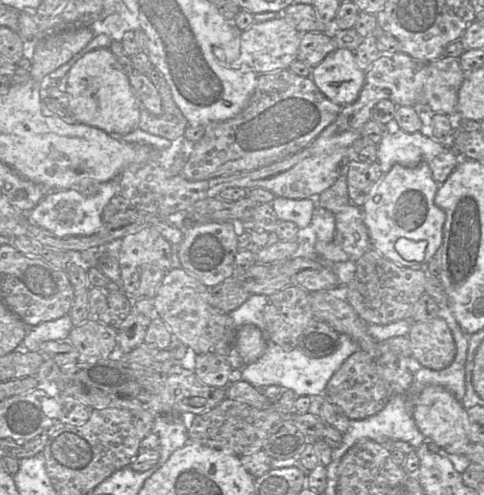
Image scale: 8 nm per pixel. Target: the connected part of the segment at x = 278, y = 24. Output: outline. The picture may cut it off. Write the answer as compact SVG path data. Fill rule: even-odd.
M283 16L264 22L254 22L240 34L239 64L241 72L253 71L257 74L288 69L297 60L301 33L290 20Z

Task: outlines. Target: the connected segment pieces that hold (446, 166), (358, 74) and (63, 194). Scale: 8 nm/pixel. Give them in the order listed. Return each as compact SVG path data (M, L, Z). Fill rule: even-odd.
M395 123L389 126L389 132L377 144L377 161L380 164L383 174L388 173L395 164L408 168L414 168L422 162L426 162L432 172L432 177L441 185L451 172L456 168L461 159L466 159L462 155L456 155L446 149L431 136L426 136L420 132L407 133L398 129Z
M337 48L312 68L311 78L319 90L332 102L346 106L360 95L366 72L356 60L355 52Z
M119 176L116 179L100 183L98 191L92 196L83 195L77 188L65 190L52 190L46 194L39 203L26 212L31 222L59 237L89 236L103 226L101 213L110 199L119 193Z

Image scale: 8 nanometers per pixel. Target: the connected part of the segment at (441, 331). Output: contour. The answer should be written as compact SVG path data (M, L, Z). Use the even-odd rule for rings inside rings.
M443 317L412 323L408 339L412 358L425 368L442 370L455 358L455 341Z

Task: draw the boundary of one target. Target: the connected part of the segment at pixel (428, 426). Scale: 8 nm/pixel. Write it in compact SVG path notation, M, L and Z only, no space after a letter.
M441 386L425 387L414 399L413 419L419 431L432 439L441 449L451 455L464 455L468 439L468 416L466 408L450 392Z

